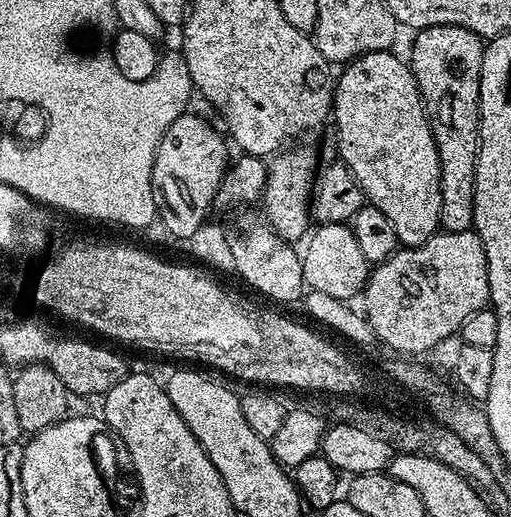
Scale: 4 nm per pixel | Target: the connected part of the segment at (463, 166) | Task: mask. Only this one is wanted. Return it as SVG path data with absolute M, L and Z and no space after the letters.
M432 26L415 31L414 45L410 48L408 65L415 76L419 94L422 96L426 116L430 122L432 138L435 140L436 150L439 154L440 164L440 225L447 232L469 232L474 223L474 179L478 165L478 127L480 126L480 70L482 69L482 53L484 51L483 37L477 36L472 30L464 30L464 26Z

